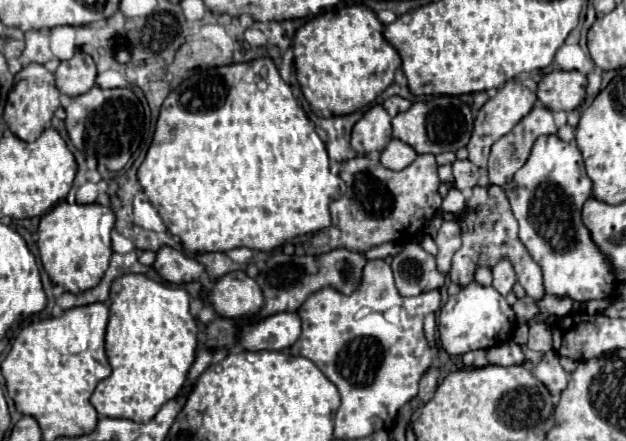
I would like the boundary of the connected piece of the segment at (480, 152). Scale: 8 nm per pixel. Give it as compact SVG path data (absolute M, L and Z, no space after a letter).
M514 78L510 82L504 84L504 88L498 90L498 94L494 98L490 98L478 112L476 122L474 122L474 132L472 138L468 142L468 160L474 162L478 168L484 168L488 164L488 154L490 154L490 146L502 138L506 132L510 132L534 106L536 102L536 88L538 84L532 78Z

